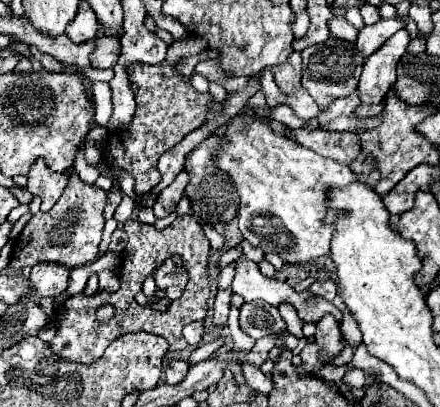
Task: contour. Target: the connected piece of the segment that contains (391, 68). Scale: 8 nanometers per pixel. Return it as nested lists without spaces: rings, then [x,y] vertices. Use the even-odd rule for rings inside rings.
[[[405,28],[393,34],[375,54],[371,54],[363,66],[359,78],[359,96],[363,104],[357,108],[359,118],[371,118],[381,112],[381,102],[397,78],[397,64],[405,54],[411,36]]]

